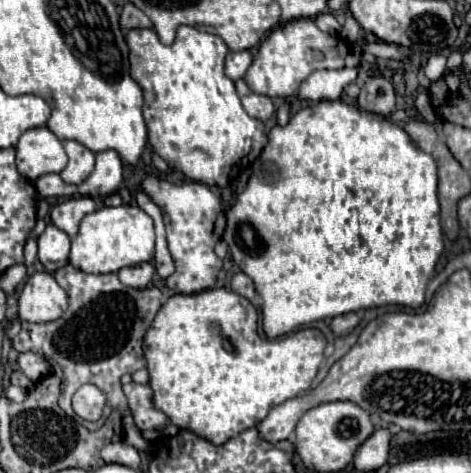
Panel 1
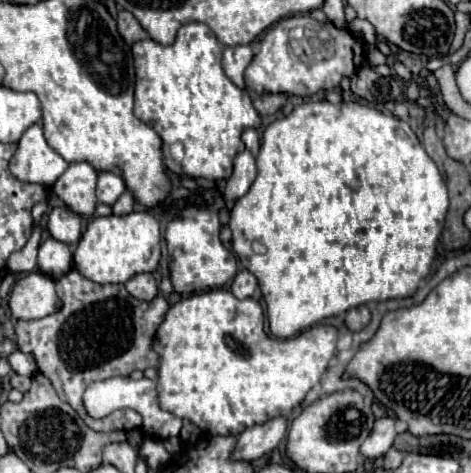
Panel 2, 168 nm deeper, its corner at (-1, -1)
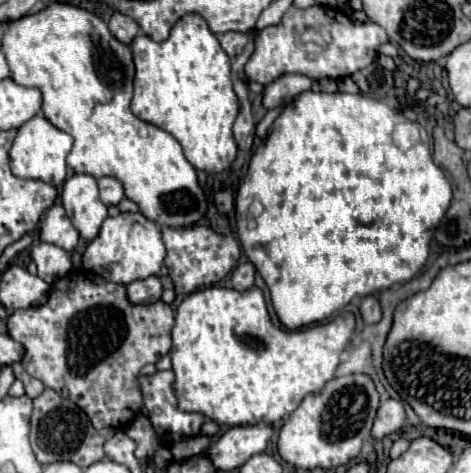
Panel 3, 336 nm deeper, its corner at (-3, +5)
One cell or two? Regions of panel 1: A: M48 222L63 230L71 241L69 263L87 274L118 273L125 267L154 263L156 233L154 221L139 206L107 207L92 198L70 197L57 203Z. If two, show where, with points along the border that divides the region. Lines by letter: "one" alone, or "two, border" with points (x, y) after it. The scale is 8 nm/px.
A: two, border (99, 206), (79, 222), (78, 231), (72, 239)

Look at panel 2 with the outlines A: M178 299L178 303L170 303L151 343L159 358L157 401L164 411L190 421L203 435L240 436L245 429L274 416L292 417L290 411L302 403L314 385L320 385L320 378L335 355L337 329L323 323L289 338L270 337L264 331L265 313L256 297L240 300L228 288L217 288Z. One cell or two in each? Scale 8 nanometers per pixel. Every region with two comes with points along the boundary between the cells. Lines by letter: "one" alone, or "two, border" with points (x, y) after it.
A: one

